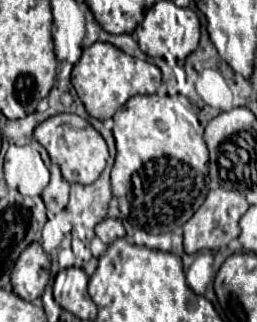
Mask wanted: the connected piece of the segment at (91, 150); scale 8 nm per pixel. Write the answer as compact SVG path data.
M73 113L53 115L35 127L33 137L47 149L51 161L55 161L61 167L61 173L69 183L83 183L83 185L93 183L105 169L109 157L107 143L99 135L99 131L95 131L85 119L79 119L79 115Z

